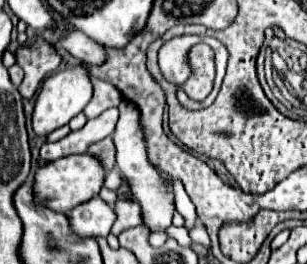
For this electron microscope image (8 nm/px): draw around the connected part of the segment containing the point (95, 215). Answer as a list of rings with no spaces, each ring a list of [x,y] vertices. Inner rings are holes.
[[[100,196],[92,198],[90,202],[82,202],[82,206],[76,206],[70,212],[70,224],[74,226],[74,232],[82,236],[108,236],[114,222],[114,206],[104,202]]]

